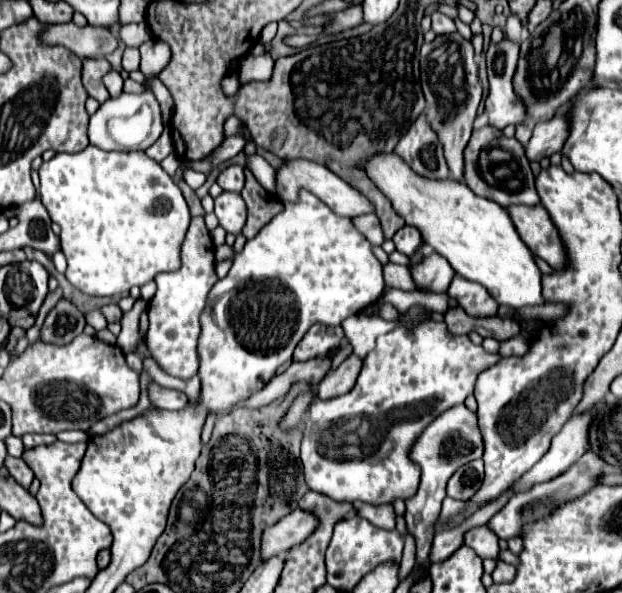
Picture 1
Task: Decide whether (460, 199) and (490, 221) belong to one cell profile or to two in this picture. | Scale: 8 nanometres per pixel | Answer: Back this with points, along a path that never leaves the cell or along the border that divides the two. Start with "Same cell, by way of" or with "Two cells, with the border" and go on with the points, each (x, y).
Same cell, by way of (472, 217)

